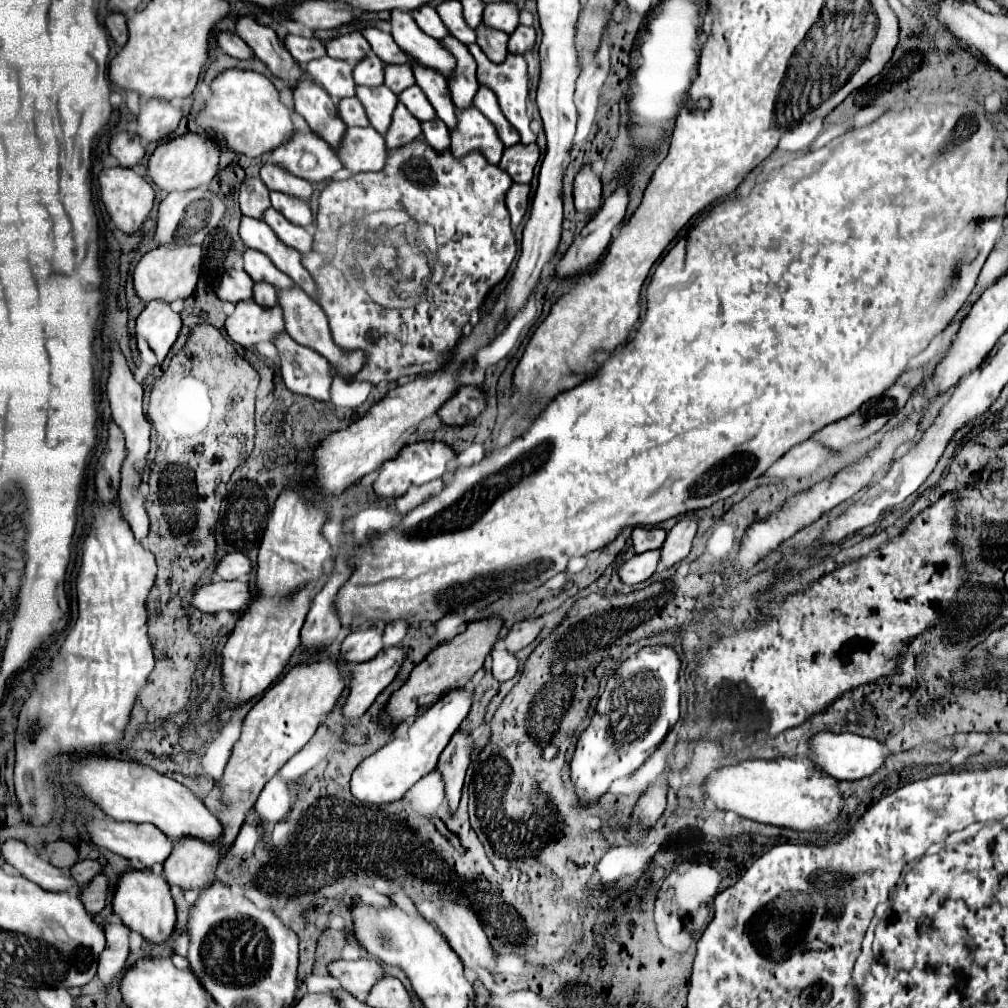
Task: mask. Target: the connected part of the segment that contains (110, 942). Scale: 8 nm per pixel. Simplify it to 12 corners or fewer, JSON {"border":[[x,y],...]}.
{"border":[[113,913],[97,977],[105,987],[127,971],[129,929]]}

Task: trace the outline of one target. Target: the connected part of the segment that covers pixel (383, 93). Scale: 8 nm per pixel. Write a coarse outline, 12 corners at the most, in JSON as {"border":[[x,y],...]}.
{"border":[[385,85],[357,87],[371,127],[385,135],[397,95]]}

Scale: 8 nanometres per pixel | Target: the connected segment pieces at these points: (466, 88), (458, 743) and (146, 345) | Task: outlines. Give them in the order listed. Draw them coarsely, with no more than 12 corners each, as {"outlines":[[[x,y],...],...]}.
{"outlines":[[[455,37],[441,43],[457,59],[449,81],[457,109],[473,105],[479,83],[475,59]],[[459,729],[441,753],[437,769],[445,779],[451,811],[459,805],[471,763],[471,733]],[[149,301],[137,317],[137,347],[161,365],[181,333],[167,301]]]}

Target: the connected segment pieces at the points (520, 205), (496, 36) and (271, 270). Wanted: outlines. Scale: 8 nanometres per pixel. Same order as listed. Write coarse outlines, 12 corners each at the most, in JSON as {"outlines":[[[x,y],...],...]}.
{"outlines":[[[513,183],[505,195],[511,225],[529,209],[529,185]],[[477,29],[477,45],[493,63],[507,57],[509,35]],[[261,251],[243,253],[245,271],[253,281],[291,289],[295,283]]]}

